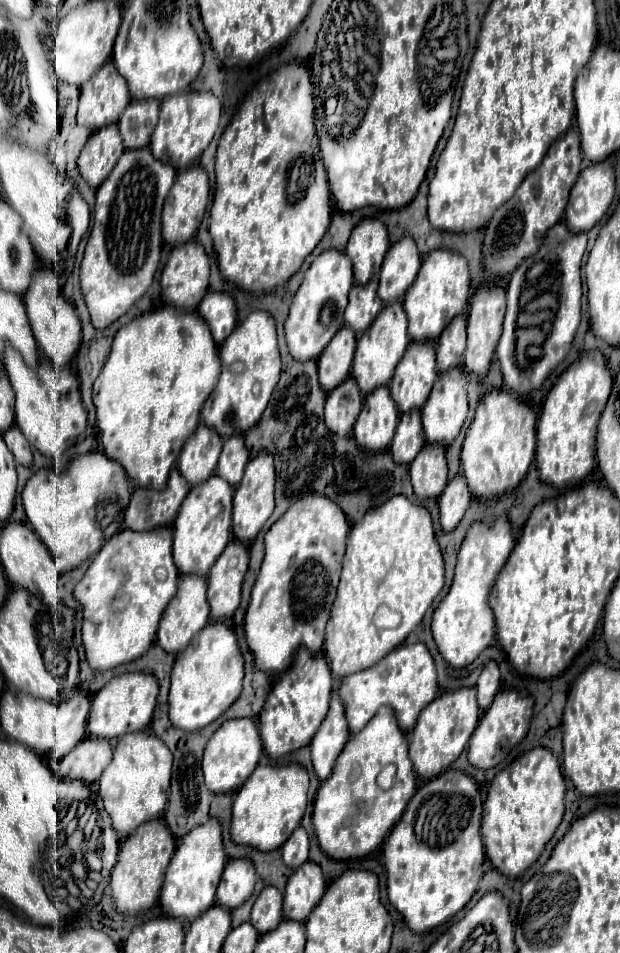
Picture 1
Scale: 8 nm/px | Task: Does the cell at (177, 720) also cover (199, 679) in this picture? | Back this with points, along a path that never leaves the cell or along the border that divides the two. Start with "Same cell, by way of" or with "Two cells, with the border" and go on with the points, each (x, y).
Same cell, by way of (182, 714)

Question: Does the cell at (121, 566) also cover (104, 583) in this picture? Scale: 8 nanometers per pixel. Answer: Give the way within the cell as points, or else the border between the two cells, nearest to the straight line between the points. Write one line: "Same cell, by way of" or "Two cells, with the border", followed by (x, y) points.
Same cell, by way of (115, 578)

